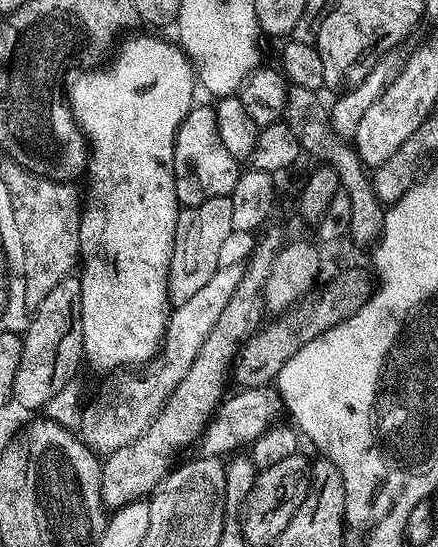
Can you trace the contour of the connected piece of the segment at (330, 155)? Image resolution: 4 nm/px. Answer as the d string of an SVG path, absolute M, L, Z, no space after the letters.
M295 87L289 92L288 104L285 106L283 111L283 116L286 118L290 131L294 131L294 135L298 135L300 140L301 150L305 154L313 153L316 157L320 158L323 162L331 165L334 171L338 171L340 176L340 183L344 190L350 195L350 208L353 212L350 215L350 231L348 232L348 237L350 241L353 241L356 245L369 245L369 247L375 246L379 242L380 236L384 234L384 215L386 212L385 202L378 199L378 195L374 191L372 186L372 178L366 172L366 166L363 161L361 161L360 156L357 155L355 148L351 144L340 140L330 126L330 113L320 102L321 94L314 89L307 89L306 87Z

